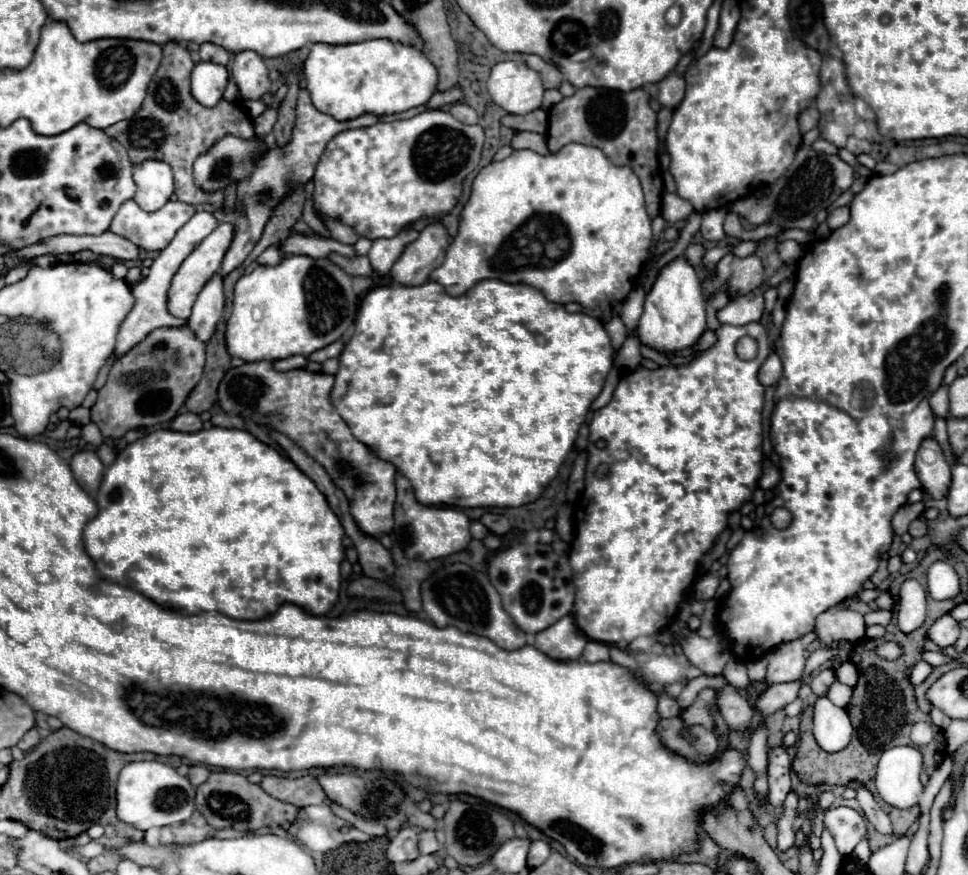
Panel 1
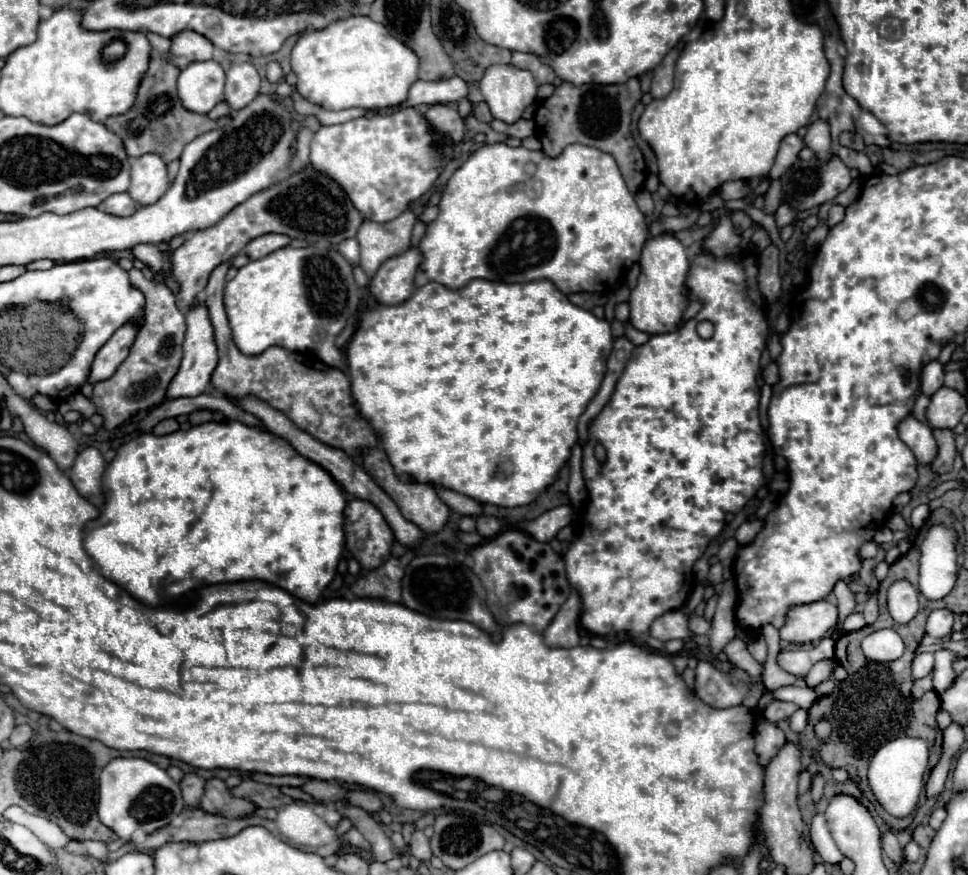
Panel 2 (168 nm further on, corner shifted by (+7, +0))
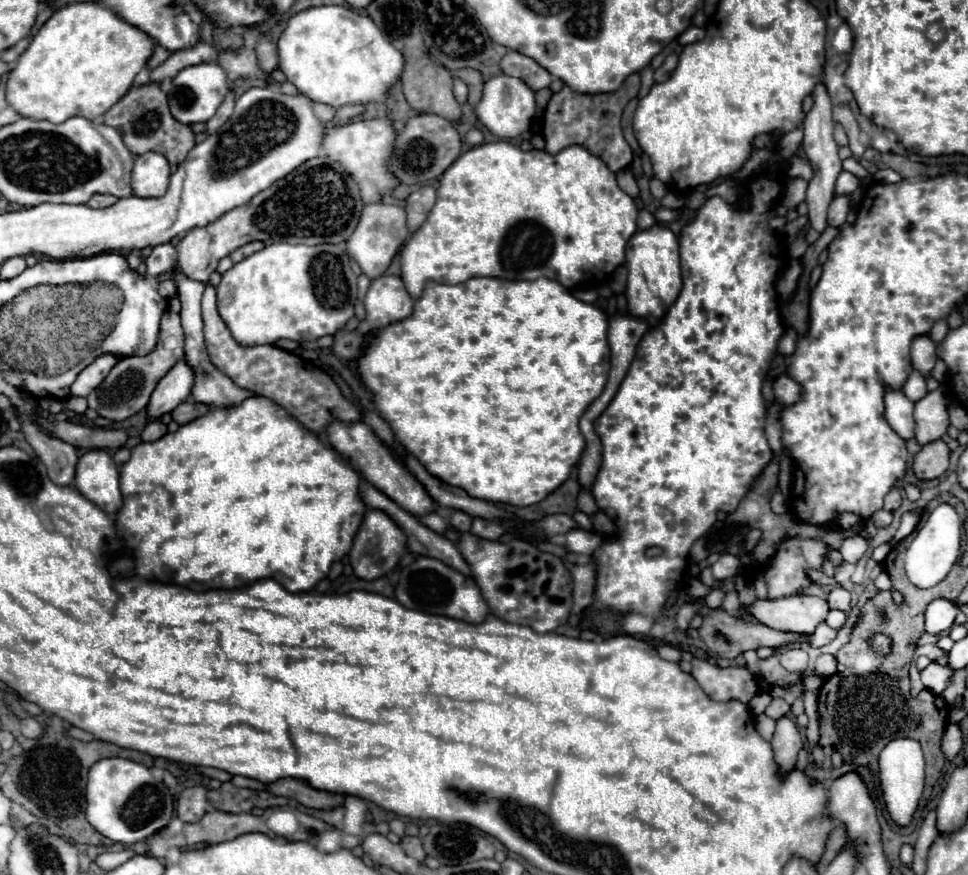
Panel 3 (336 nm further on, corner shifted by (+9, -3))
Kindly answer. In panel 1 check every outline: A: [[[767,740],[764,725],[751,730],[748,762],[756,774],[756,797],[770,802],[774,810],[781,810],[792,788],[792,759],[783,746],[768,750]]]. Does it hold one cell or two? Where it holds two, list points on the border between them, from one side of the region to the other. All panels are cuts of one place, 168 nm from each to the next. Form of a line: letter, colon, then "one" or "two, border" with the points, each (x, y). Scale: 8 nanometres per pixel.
A: two, border (768, 750), (766, 769), (768, 792), (766, 800)

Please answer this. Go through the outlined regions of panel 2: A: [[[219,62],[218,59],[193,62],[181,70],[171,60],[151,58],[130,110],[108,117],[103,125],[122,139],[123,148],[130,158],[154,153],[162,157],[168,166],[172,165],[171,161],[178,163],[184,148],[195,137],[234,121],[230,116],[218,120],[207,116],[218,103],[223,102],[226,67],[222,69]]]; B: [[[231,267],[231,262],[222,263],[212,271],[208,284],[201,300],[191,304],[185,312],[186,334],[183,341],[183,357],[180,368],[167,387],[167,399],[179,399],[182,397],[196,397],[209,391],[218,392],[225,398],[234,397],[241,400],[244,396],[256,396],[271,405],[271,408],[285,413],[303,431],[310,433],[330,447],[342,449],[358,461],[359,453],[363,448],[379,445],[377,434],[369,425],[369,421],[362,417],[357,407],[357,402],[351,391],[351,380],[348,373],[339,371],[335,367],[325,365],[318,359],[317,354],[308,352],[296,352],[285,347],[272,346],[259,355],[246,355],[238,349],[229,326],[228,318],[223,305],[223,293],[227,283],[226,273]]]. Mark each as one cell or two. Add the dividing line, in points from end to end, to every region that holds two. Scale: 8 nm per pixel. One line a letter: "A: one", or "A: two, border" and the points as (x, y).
A: two, border (181, 70), (176, 79), (176, 91), (179, 100), (192, 112), (206, 114)
B: two, border (201, 300), (213, 328), (217, 353), (217, 363), (210, 377), (211, 386)

